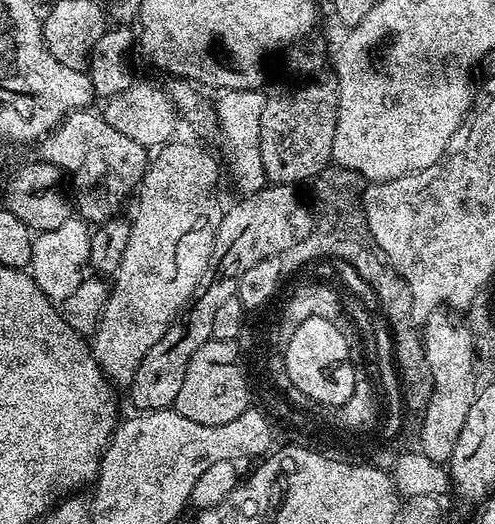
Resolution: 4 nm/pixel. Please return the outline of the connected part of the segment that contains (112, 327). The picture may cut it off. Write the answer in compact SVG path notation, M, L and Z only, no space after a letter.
M172 140L169 141L167 144L159 147L155 151L154 157L149 161L148 164L148 170L144 174L144 179L140 181L140 185L138 187L138 197L135 199L136 202L136 215L133 217L131 216L130 218L130 240L129 244L126 245L126 252L125 255L122 256L122 264L120 267L117 268L115 275L114 275L114 281L111 283L110 289L108 291L108 303L106 304L106 308L102 312L102 316L100 317L100 322L96 326L96 333L91 335L90 338L90 345L92 347L92 355L96 358L96 363L99 364L100 370L103 372L105 378L108 379L109 382L115 384L117 387L124 386L127 387L132 381L134 380L134 372L138 372L138 364L142 364L142 356L146 356L146 352L150 352L150 348L154 348L154 344L158 344L158 340L162 340L162 336L166 332L166 328L168 325L171 324L176 319L176 315L179 314L180 310L182 309L185 304L187 304L190 299L192 299L192 293L194 292L194 288L198 284L198 280L202 280L202 272L206 272L206 264L210 260L210 252L214 248L214 236L218 232L218 224L220 223L220 215L222 213L222 205L220 206L220 202L218 199L216 199L216 181L219 180L220 178L220 168L222 172L222 166L221 163L219 162L220 166L218 163L215 162L214 159L211 158L210 155L207 154L206 151L203 150L202 147L200 146L195 146L194 143L192 142L176 142L177 140Z

